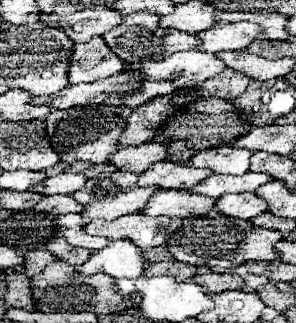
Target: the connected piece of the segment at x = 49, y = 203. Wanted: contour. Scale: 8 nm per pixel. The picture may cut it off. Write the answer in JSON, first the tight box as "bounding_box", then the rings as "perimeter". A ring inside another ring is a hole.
{"bounding_box":[34,196,82,214],"perimeter":[[[44,196],[34,210],[38,212],[48,212],[48,214],[70,214],[70,212],[80,212],[82,204],[76,204],[72,196]]]}

